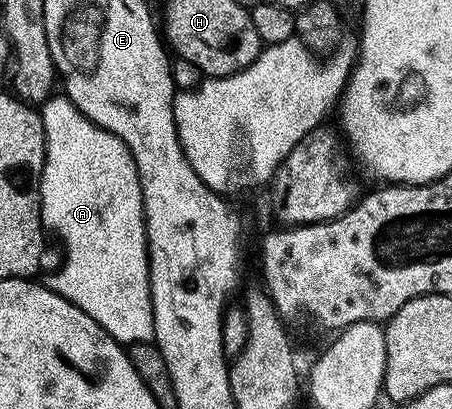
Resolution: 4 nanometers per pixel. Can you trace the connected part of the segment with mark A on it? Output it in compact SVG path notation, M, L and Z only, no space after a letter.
M64 94L50 95L49 99L40 105L39 111L45 131L45 165L41 171L41 222L50 233L54 232L54 237L58 241L63 238L77 240L77 244L69 244L63 249L65 261L62 262L61 269L50 280L47 280L47 286L55 294L67 298L67 302L79 306L79 310L83 310L83 314L95 318L95 322L99 322L99 326L103 326L103 330L107 330L107 334L111 334L111 338L118 340L122 346L152 341L153 303L149 297L149 249L145 242L145 211L141 201L141 187L135 170L133 153L127 150L125 143L115 134L103 130L98 124L91 123Z

